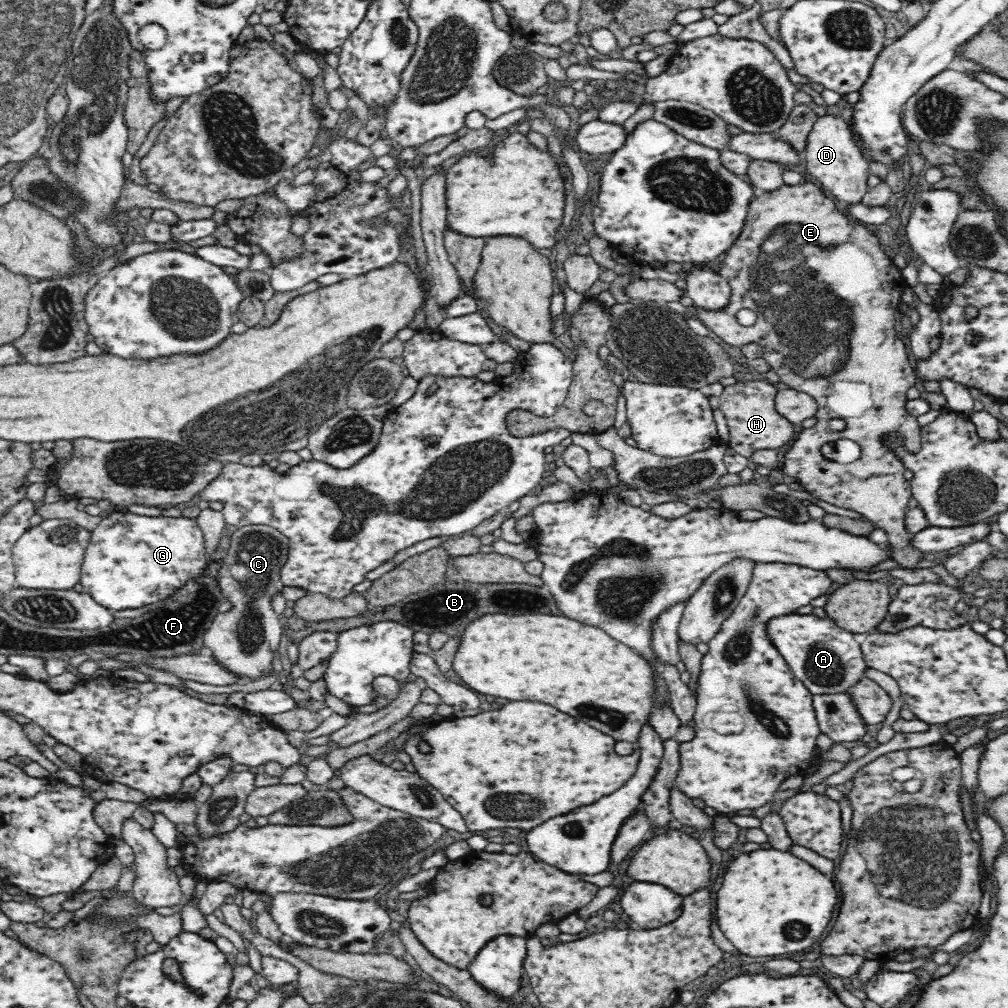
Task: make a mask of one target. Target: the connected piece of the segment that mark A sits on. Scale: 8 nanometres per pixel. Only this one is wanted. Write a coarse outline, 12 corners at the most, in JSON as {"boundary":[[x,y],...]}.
{"boundary":[[772,617],[767,635],[813,696],[867,670],[854,633],[828,617]]}

